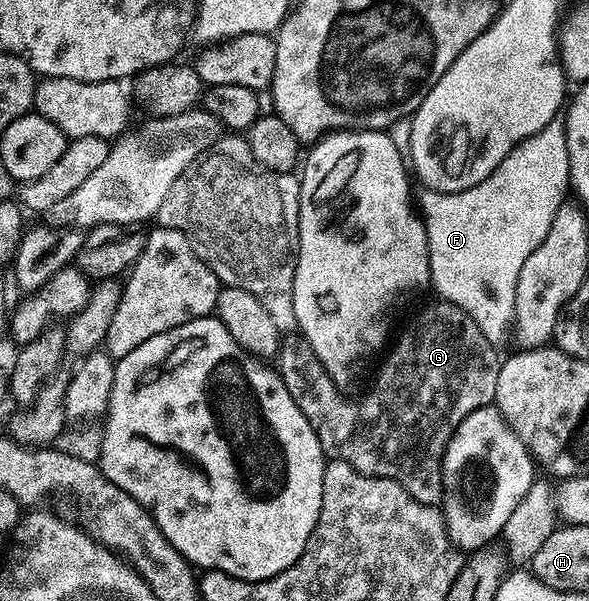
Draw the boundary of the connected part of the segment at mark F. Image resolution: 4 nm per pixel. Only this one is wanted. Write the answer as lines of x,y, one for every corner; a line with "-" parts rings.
558,115
538,133
514,146
500,167
476,187
459,193
419,188
416,205
426,228
433,292
460,307
480,328
489,330
490,269
517,271
524,267
524,259
552,231
552,219
567,200
569,189
566,127

